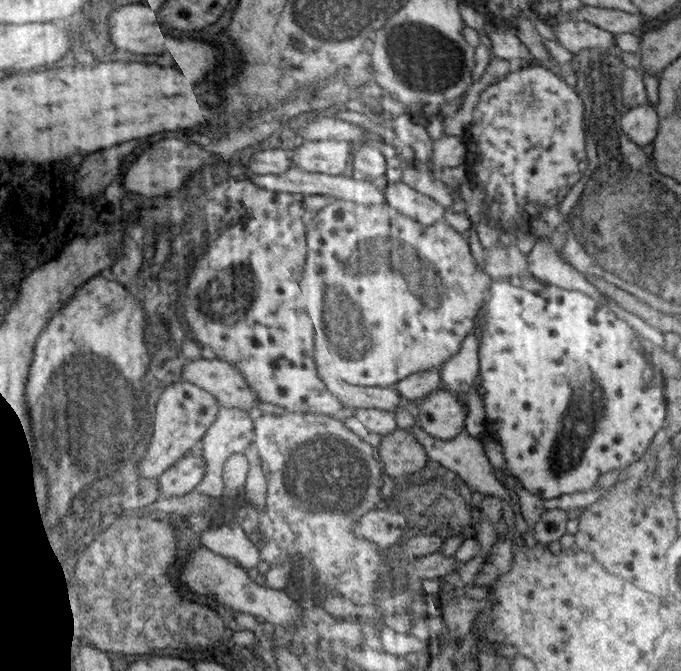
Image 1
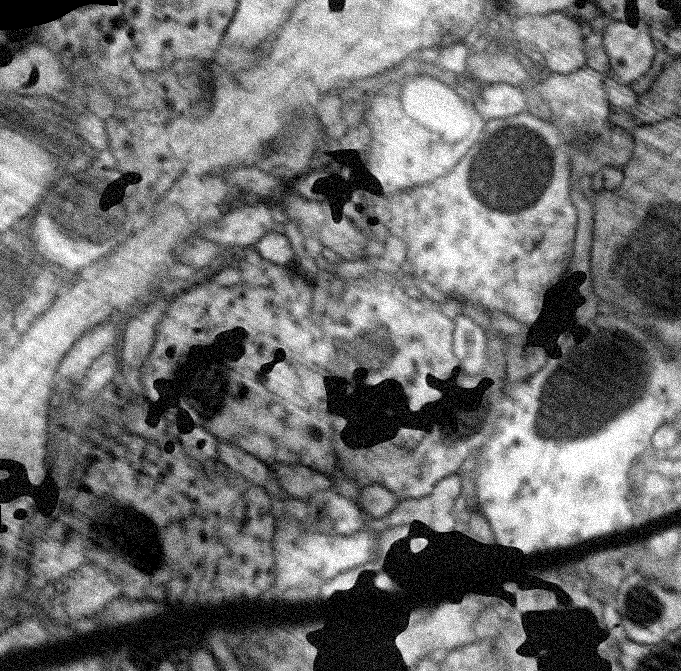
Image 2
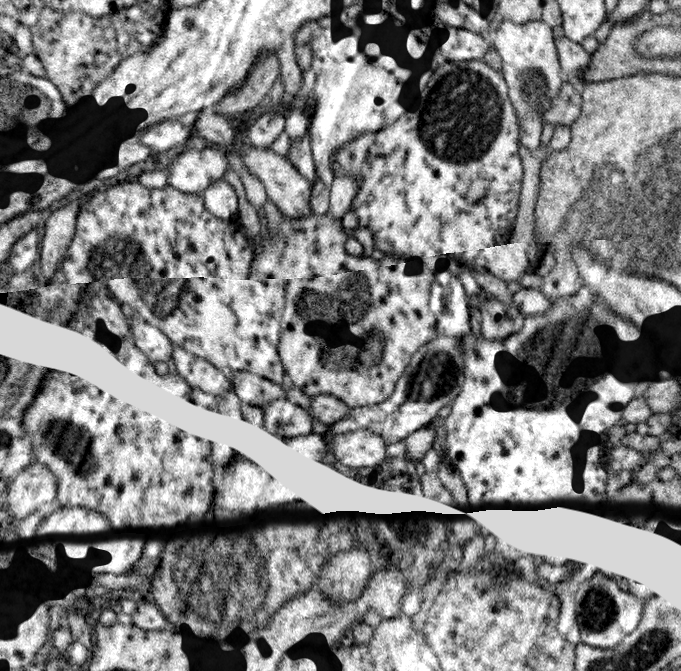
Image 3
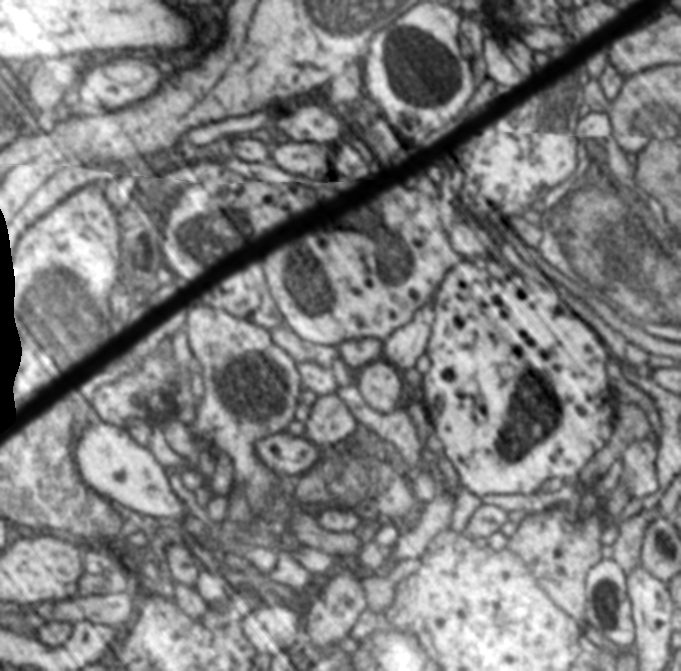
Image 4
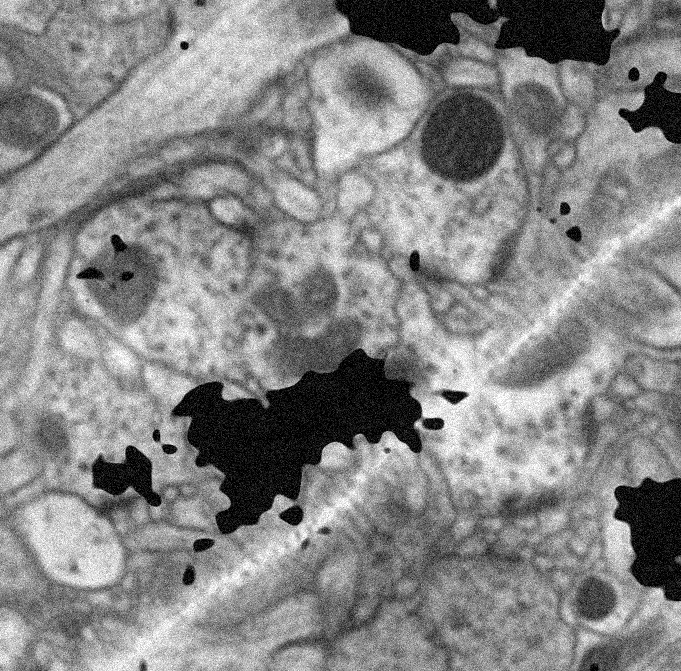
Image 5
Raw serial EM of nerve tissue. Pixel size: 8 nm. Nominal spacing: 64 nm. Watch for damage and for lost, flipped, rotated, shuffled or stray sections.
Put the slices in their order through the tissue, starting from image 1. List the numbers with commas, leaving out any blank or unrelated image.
1, 4, 5, 3, 2

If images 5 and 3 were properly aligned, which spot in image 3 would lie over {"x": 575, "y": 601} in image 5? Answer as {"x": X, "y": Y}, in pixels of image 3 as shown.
{"x": 575, "y": 616}

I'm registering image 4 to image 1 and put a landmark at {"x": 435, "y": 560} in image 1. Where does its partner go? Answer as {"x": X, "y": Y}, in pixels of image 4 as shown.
{"x": 359, "y": 537}

